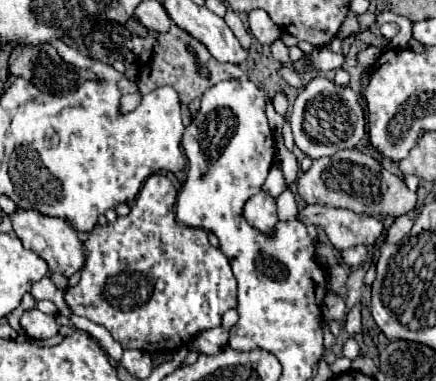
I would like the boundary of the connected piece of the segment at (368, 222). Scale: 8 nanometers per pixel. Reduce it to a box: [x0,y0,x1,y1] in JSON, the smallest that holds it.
[297,205,385,251]

